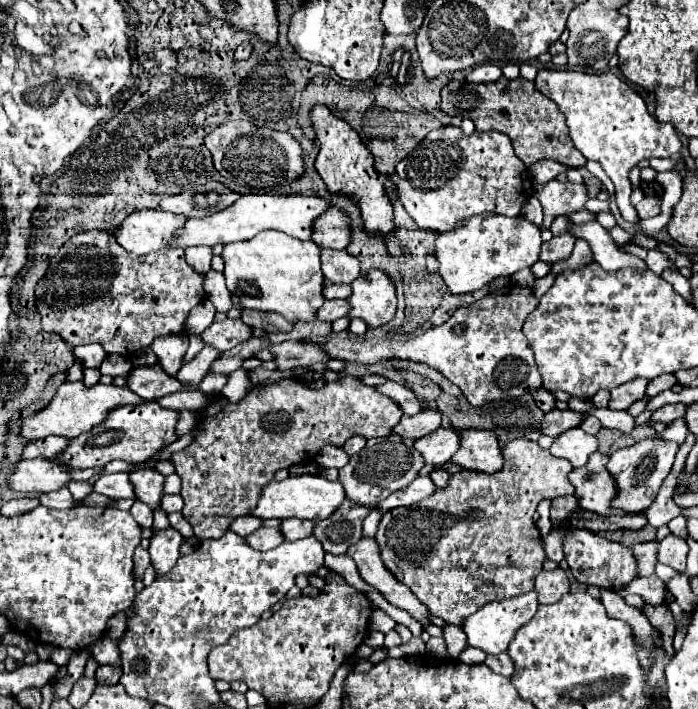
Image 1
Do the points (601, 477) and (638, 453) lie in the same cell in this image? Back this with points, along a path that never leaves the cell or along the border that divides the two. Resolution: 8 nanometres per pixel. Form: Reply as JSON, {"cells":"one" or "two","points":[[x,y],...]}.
{"cells":"two","points":[[608,457],[607,468],[609,472],[613,473],[613,478],[616,480],[617,488],[619,488],[619,493],[612,503]]}

